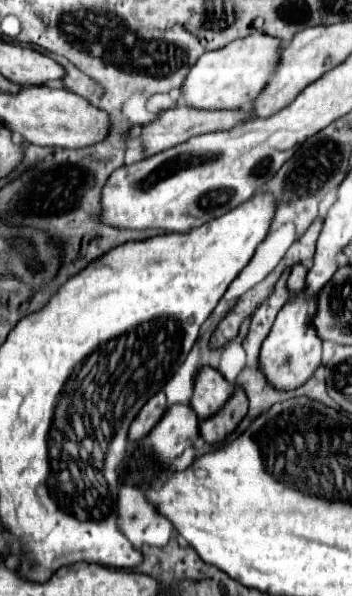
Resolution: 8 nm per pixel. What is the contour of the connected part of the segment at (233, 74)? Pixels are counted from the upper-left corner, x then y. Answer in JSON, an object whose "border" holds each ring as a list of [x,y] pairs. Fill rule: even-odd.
{"border":[[[248,35],[236,39],[222,49],[204,53],[182,83],[182,99],[188,107],[206,109],[206,111],[224,111],[224,109],[246,109],[254,95],[262,91],[266,79],[274,75],[274,63],[278,63],[280,41],[270,35]]]}

